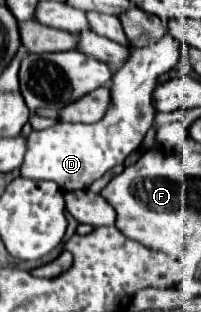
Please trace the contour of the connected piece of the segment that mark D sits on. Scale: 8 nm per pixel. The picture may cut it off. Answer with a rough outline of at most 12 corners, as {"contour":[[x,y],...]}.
{"contour":[[183,43],[133,49],[93,125],[31,131],[21,177],[87,189],[155,119],[157,77]]}

